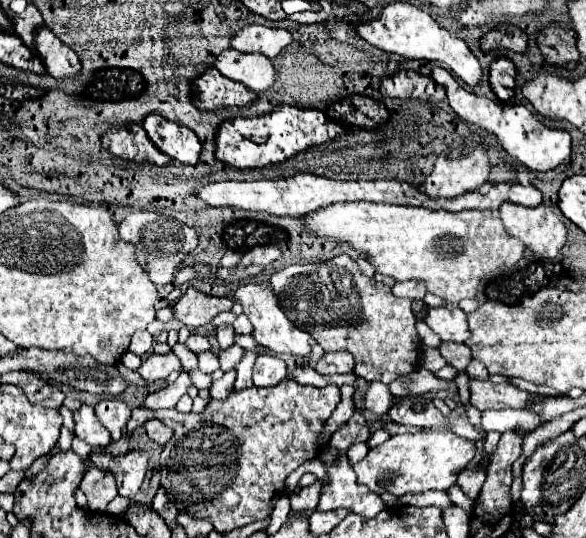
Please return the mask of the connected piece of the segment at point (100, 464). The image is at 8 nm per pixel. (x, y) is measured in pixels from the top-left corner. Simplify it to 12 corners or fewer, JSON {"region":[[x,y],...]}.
{"region":[[92,448],[95,468],[111,472],[117,490],[133,498],[149,468],[144,452],[111,456]]}

